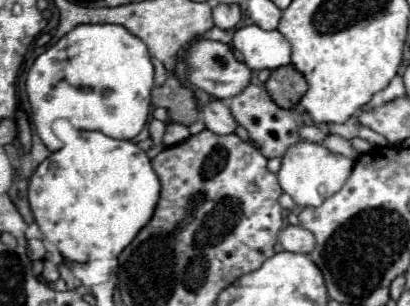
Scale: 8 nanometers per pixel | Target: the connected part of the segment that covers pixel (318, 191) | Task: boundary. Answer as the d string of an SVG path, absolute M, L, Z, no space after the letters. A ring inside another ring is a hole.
M299 140L291 144L285 156L281 158L281 170L277 172L277 178L279 178L279 186L283 188L283 192L287 192L295 200L295 204L303 208L303 206L323 204L323 200L339 192L345 180L349 178L351 170L353 170L353 160L341 154L333 154L323 144Z

